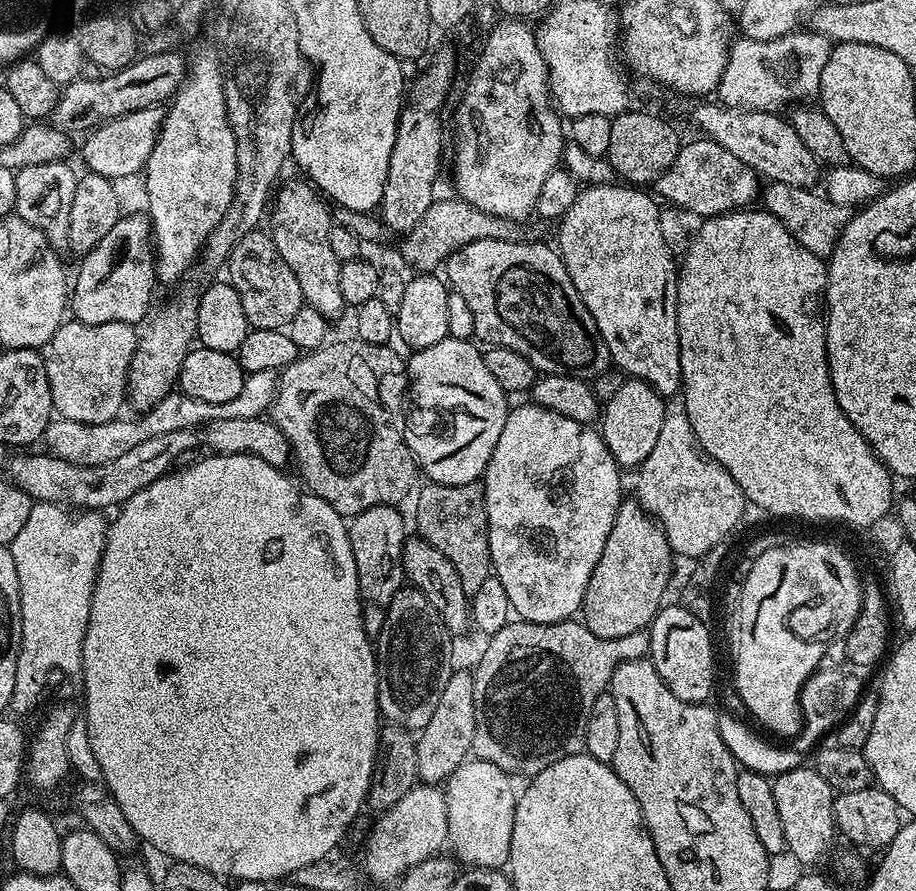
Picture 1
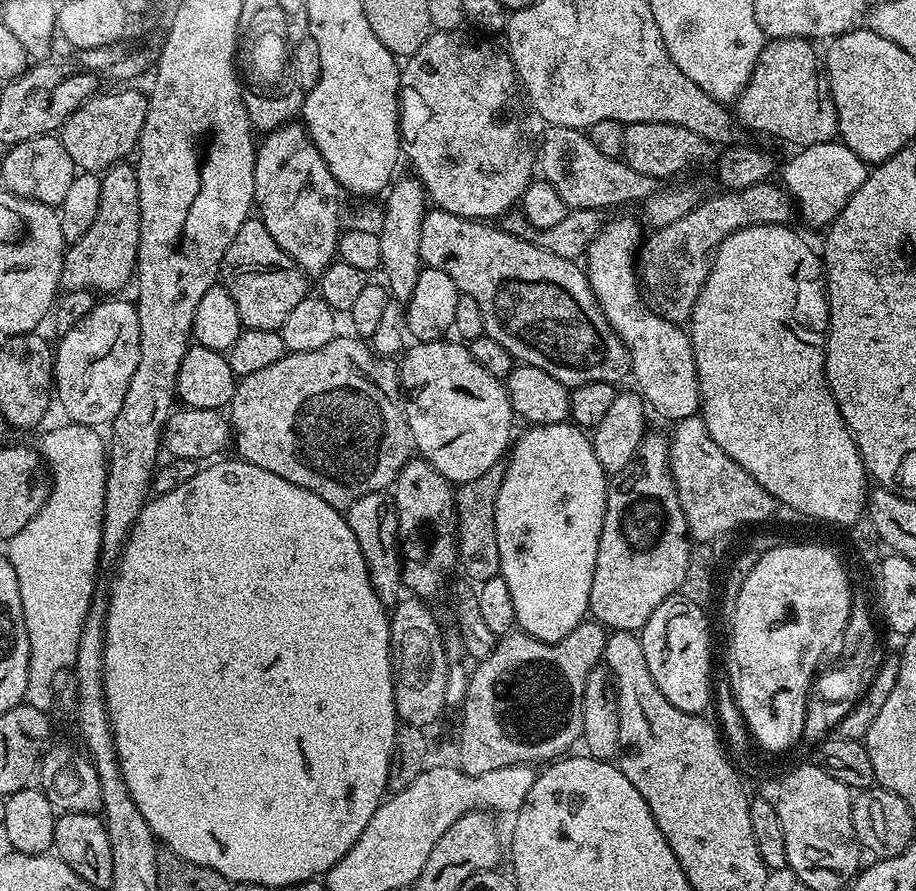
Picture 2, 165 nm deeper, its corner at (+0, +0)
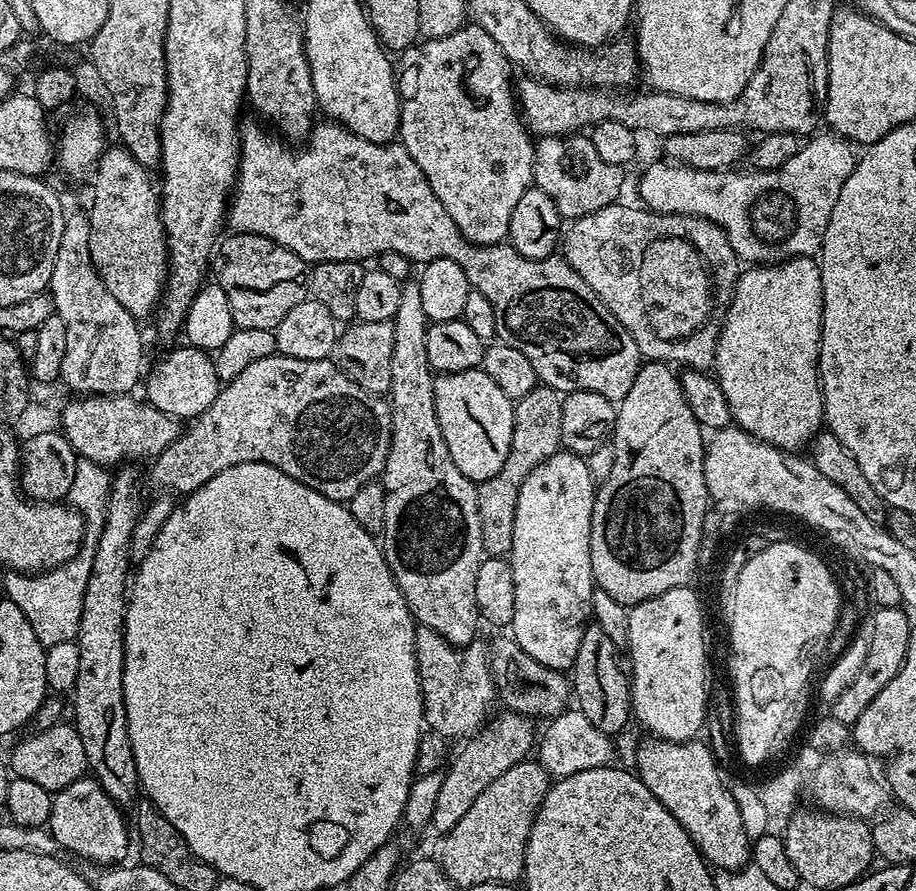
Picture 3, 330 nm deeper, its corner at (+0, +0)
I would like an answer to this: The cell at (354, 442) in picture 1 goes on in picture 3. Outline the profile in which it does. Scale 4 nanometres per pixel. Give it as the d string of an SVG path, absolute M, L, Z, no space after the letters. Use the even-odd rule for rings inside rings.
M277 354L246 366L238 378L221 387L207 410L191 421L192 432L181 431L177 440L155 456L151 461L153 482L169 493L187 494L230 466L269 464L326 498L350 501L362 486L373 483L383 473L392 441L392 405L383 395L362 390L358 382L330 365L322 360Z

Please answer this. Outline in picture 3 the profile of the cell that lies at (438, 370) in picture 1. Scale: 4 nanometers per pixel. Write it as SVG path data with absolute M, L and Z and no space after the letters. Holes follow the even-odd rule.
M471 368L465 372L445 372L435 377L434 410L438 414L438 426L442 426L442 438L446 438L446 446L450 450L450 458L454 458L454 466L458 466L458 470L462 470L462 474L466 474L466 478L479 482L498 474L498 470L502 470L502 462L506 462L506 454L510 454L510 438L514 434L513 407L513 401L509 400L506 394L502 394L502 390L498 390L498 386L494 386L494 382L490 382L490 378L480 368Z

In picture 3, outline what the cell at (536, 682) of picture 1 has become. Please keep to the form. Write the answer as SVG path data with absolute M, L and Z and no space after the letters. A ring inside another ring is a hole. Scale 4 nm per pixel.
M501 711L501 716L493 715L475 736L463 741L464 749L447 765L442 782L442 791L438 794L438 802L434 802L434 814L431 827L437 828L440 834L454 830L458 826L458 818L466 815L466 810L474 806L474 798L498 778L498 774L506 774L515 764L521 763L528 751L533 751L533 721L516 712Z

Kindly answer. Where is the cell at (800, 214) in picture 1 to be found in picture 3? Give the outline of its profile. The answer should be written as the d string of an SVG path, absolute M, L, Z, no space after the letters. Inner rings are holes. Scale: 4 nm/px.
M610 203L597 212L571 221L562 236L563 259L580 275L582 282L586 282L586 286L602 298L610 314L626 326L641 357L652 362L685 364L683 367L688 370L711 369L724 316L728 313L732 295L736 293L734 272L732 276L732 263L738 260L736 252L723 229L706 218L675 216L620 203Z

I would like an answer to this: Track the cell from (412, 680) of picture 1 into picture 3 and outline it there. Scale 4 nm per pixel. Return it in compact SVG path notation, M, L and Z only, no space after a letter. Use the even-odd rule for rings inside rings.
M417 627L416 665L424 699L425 725L447 738L475 736L493 711L492 699L495 701L498 696L496 682L488 667L488 648L480 642L457 646L446 642L442 634L434 634L434 630Z

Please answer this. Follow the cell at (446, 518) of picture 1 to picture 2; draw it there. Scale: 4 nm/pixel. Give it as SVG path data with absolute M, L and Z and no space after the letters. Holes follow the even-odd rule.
M503 463L490 466L486 474L470 478L470 482L459 485L456 494L456 543L458 564L469 581L479 582L500 575L500 555L498 554L498 530L494 522L494 510L498 502L498 490L502 490Z

